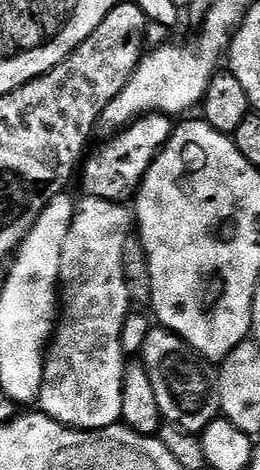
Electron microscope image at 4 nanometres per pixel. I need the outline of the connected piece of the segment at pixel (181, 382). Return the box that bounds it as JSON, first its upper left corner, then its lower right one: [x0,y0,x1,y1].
[141,328,220,435]

